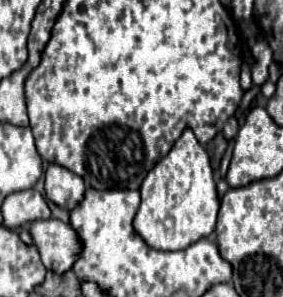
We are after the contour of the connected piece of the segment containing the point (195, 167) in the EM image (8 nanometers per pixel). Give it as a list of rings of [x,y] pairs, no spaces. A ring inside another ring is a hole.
[[[185,129],[171,151],[147,173],[139,191],[141,205],[133,227],[149,247],[157,251],[179,251],[215,231],[219,201],[213,169],[207,151],[199,145],[191,129]]]

